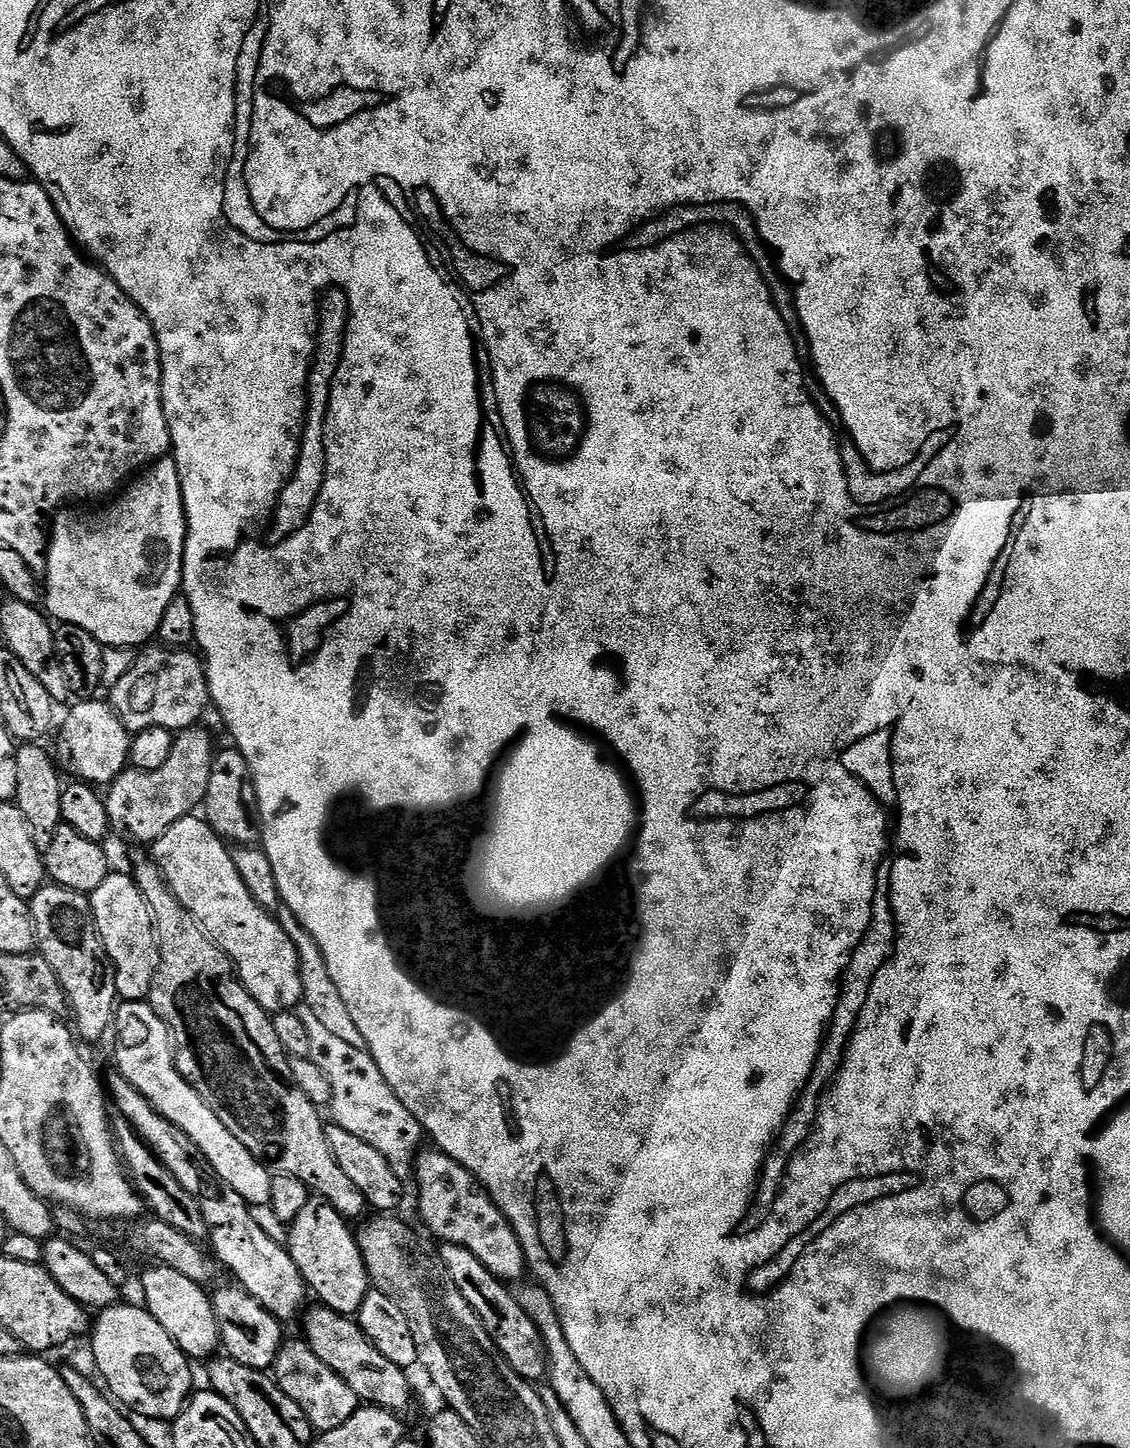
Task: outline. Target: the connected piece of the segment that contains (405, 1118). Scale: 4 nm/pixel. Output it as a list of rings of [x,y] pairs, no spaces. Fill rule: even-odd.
[[[303,1000],[296,1005],[294,1011],[309,1033],[309,1060],[314,1062],[330,1081],[332,1101],[328,1110],[329,1113],[332,1112],[333,1123],[378,1150],[400,1179],[409,1179],[415,1171],[416,1158],[422,1146],[420,1144],[424,1142],[421,1124],[414,1118],[414,1114],[399,1102],[398,1096],[394,1094],[386,1078],[382,1077],[378,1064],[367,1050],[359,1050],[333,1035]]]

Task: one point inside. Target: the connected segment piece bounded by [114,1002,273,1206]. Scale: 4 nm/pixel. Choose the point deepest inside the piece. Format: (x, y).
(144, 1054)

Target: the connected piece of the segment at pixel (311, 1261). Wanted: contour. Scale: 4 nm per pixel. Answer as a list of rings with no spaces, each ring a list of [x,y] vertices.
[[[309,1198],[306,1206],[302,1207],[302,1214],[294,1218],[288,1230],[288,1253],[294,1258],[298,1270],[302,1274],[305,1285],[317,1296],[319,1303],[325,1308],[334,1310],[340,1316],[355,1317],[362,1306],[362,1298],[370,1290],[368,1271],[364,1265],[364,1259],[360,1253],[360,1247],[356,1241],[356,1232],[351,1228],[349,1221],[334,1210],[332,1204],[328,1204],[323,1198]]]

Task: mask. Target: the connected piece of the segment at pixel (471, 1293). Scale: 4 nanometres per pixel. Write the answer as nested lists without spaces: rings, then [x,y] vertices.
[[[441,1243],[438,1255],[446,1266],[454,1286],[458,1286],[462,1298],[470,1302],[482,1326],[486,1326],[490,1338],[504,1355],[504,1361],[524,1380],[543,1381],[546,1376],[544,1342],[540,1339],[536,1323],[528,1317],[526,1310],[522,1310],[522,1306],[518,1306],[513,1289],[507,1283],[501,1282],[490,1270],[486,1270],[486,1266],[482,1266],[482,1262],[478,1262],[478,1258],[474,1258],[474,1254],[470,1254],[470,1250],[462,1246]]]

